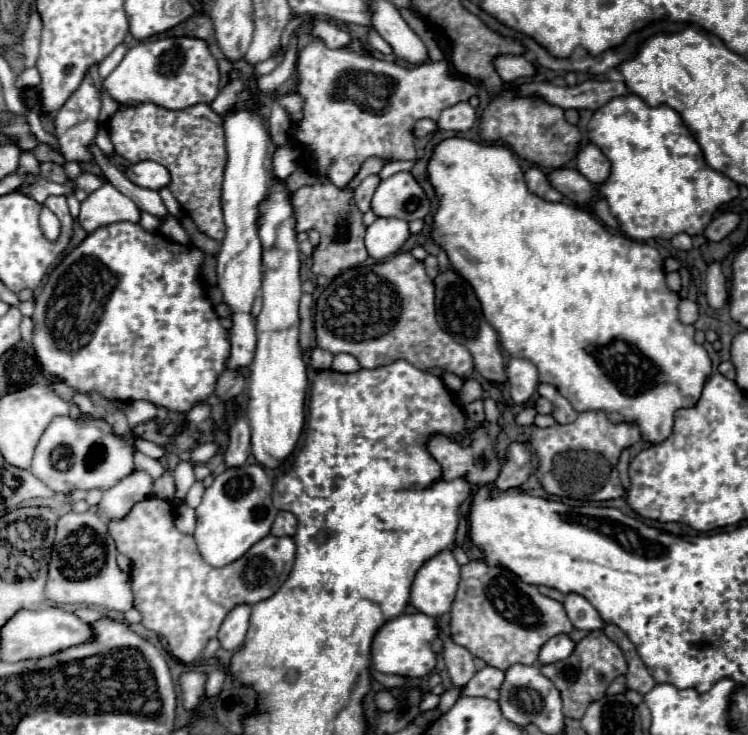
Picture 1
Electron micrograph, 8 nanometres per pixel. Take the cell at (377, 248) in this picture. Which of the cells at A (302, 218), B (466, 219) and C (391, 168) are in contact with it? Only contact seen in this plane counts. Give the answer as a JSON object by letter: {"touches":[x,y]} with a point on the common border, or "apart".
{"A":{"touches":[364,244]},"B":"apart","C":"apart"}

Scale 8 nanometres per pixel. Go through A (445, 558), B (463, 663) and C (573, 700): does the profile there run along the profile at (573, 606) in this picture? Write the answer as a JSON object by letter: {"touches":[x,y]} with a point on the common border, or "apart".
{"A":"apart","B":"apart","C":{"touches":[593,629]}}

